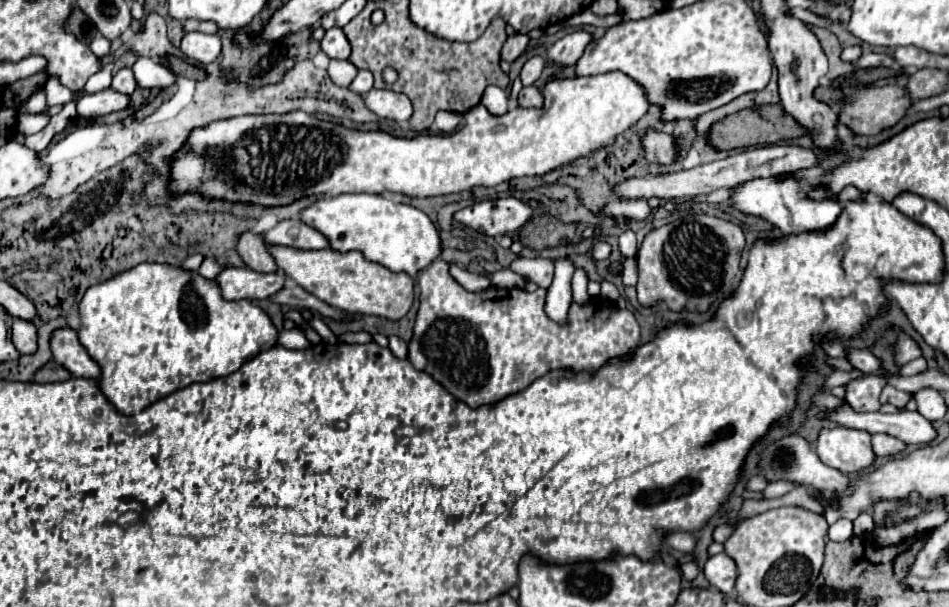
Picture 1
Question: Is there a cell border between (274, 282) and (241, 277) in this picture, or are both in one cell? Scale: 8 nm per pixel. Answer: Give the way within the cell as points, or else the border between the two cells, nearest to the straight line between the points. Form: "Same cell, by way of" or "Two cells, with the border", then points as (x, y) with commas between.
Same cell, by way of (257, 276)

